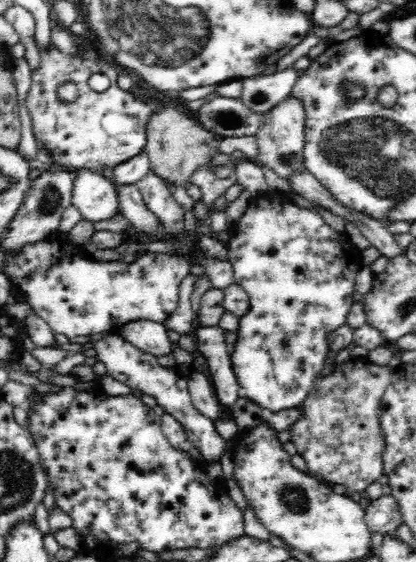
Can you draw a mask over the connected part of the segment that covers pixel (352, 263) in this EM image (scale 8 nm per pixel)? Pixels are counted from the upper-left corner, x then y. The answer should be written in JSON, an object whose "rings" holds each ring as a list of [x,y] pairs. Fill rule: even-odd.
{"rings":[[[268,190],[265,194],[252,196],[248,200],[248,207],[244,214],[238,219],[237,225],[232,229],[232,236],[228,239],[228,260],[234,269],[234,279],[248,294],[250,299],[249,313],[239,317],[239,328],[237,329],[237,341],[233,347],[231,363],[233,371],[239,382],[241,394],[253,400],[266,413],[280,413],[285,409],[292,409],[301,406],[309,393],[315,388],[317,379],[320,378],[321,370],[326,363],[329,363],[329,343],[327,338],[335,329],[346,329],[347,313],[354,303],[353,292],[357,271],[361,269],[361,252],[356,245],[346,239],[344,232],[337,232],[329,226],[323,218],[309,209],[298,207],[290,200],[285,192]]]}

